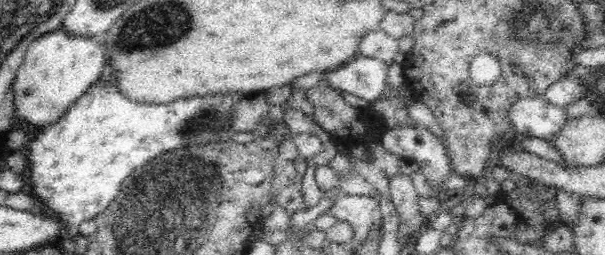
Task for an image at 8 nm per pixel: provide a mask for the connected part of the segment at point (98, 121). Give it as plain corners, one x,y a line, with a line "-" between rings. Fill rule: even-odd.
115,71
111,73
110,79
107,81
101,80
96,81
78,101
75,101
74,104
70,105
66,109
66,113
52,125
44,127
39,135
30,143
30,153
28,153
28,163
29,168
25,173
25,177
28,179
28,191
38,198
44,207
48,207
53,215
56,215
56,218
62,222
64,225
64,234
63,236
68,238
78,237
79,227
84,221
95,220
97,215
100,215
102,211
108,208
108,205
116,199
124,181
136,170
144,165
147,165
152,159
160,157
164,153
173,152
175,149
192,147
195,145
206,145
212,142
222,142
230,140
230,137
234,136
234,133
231,129
231,119
233,115
233,105
242,99
242,93
212,93
212,95
196,95
194,97
185,97
181,98
179,101
164,103
160,105
154,104
142,104
139,101
132,101
130,98
124,97
120,90
117,88
117,73

